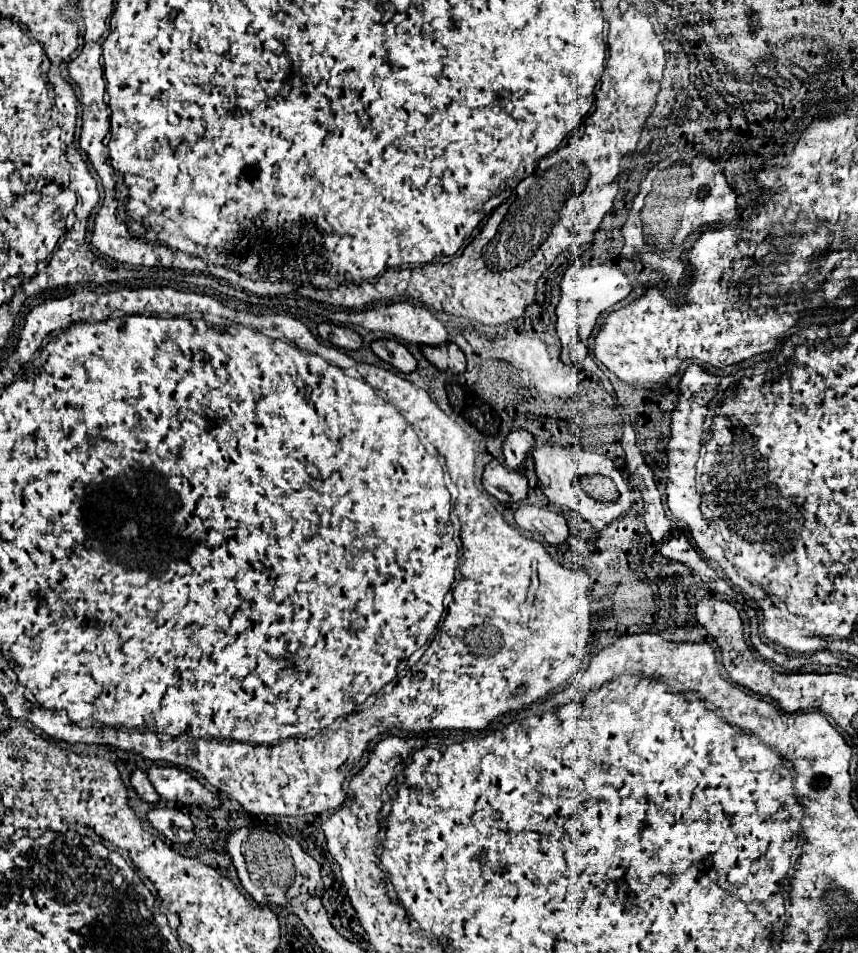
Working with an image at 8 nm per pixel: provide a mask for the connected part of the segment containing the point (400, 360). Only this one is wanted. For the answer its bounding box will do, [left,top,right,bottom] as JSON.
[387,340,417,374]

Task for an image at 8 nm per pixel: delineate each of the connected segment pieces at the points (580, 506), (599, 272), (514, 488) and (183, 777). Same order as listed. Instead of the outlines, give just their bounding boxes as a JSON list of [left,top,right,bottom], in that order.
[[531,446,631,534],[555,264,631,364],[483,460,527,502],[147,765,219,808]]

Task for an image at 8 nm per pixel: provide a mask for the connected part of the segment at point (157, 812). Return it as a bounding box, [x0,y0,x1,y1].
[147,808,195,842]

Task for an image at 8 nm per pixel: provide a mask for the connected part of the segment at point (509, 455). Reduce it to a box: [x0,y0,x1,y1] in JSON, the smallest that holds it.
[503,430,535,470]

